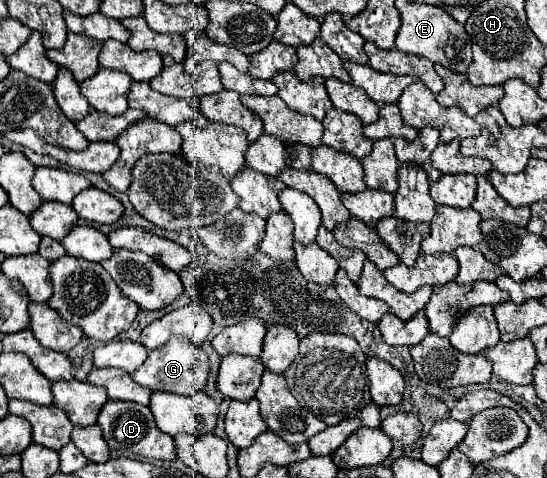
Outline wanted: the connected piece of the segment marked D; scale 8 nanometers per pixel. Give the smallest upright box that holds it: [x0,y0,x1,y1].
[97,400,175,460]

